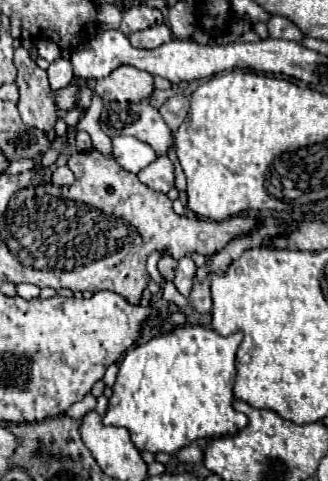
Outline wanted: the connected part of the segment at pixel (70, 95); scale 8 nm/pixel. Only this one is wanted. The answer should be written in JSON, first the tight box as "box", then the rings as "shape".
{"box":[54,85,76,111],"shape":[[[68,85],[60,91],[54,91],[54,99],[56,99],[56,105],[62,109],[62,111],[68,111],[74,107],[74,99],[76,99],[76,85]]]}

